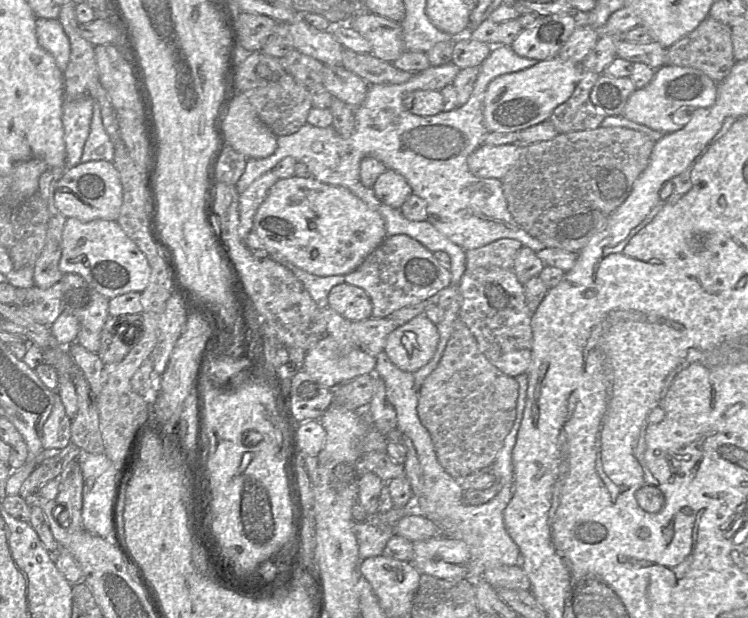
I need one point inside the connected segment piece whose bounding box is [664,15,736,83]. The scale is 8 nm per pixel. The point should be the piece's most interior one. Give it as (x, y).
(708, 48)

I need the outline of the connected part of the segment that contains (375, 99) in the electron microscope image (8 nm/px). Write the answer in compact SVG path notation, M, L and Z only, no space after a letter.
M497 45L492 48L492 51L490 54L487 56L487 58L480 64L479 66L479 73L476 78L472 94L469 98L469 100L461 105L456 107L455 109L452 109L447 112L441 111L438 114L431 115L431 116L419 116L410 113L408 110L403 105L403 100L406 97L406 95L410 92L416 91L416 90L438 90L440 91L443 87L445 87L448 84L452 84L454 78L460 71L460 68L457 67L455 64L452 62L449 62L446 65L442 66L429 66L427 69L414 73L412 77L405 83L401 84L375 84L375 85L369 85L367 95L365 100L362 102L362 104L358 107L355 108L354 110L354 115L355 115L355 131L354 133L349 137L349 138L343 138L341 137L332 127L327 127L327 128L320 128L313 126L311 124L305 123L296 133L286 135L286 136L279 136L277 137L277 149L276 151L270 155L269 157L266 158L260 158L260 159L254 159L254 158L249 158L246 163L246 168L242 176L240 177L239 181L236 184L236 188L239 195L239 216L240 216L240 222L239 222L239 227L238 227L238 233L239 237L241 240L245 240L246 236L252 231L253 229L253 222L254 222L254 216L260 207L260 205L264 202L266 199L269 190L271 187L279 180L277 174L275 173L275 166L283 160L285 157L293 157L297 162L303 162L305 163L309 170L312 173L312 177L315 178L316 180L329 184L329 185L334 185L334 186L342 186L350 190L353 194L355 194L357 197L359 197L362 201L364 201L369 208L375 208L375 209L380 209L380 206L378 205L378 202L381 202L375 195L373 188L365 187L361 181L360 181L360 163L363 158L365 157L373 157L376 158L377 160L381 161L387 169L391 169L396 171L397 173L401 174L408 182L410 187L412 188L412 192L425 200L426 205L427 205L427 219L440 233L445 235L449 240L451 240L453 243L457 244L459 247L461 247L464 251L468 251L471 249L475 248L480 248L482 246L485 246L491 242L494 242L499 239L504 239L504 238L510 238L510 239L516 239L521 242L523 246L529 247L532 249L534 252L539 252L546 248L546 245L537 240L536 238L532 237L529 235L521 226L514 220L512 217L511 213L508 210L507 206L507 201L504 197L503 194L503 188L502 188L502 183L501 180L495 179L495 178L481 178L477 177L474 174L472 174L468 168L467 164L467 159L469 155L475 151L479 146L481 146L484 143L485 137L488 133L487 128L485 127L484 124L484 119L483 119L483 103L484 103L484 96L485 96L485 91L487 89L487 86L489 83L495 79L496 77L507 74L507 73L512 73L512 72L517 72L521 71L524 69L527 69L529 67L534 66L536 63L538 63L537 60L535 59L530 59L530 58L524 58L519 55L517 55L509 45Z

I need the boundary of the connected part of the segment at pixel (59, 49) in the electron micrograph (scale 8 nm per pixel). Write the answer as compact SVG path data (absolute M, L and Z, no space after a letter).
M36 19L36 36L39 45L50 53L64 73L70 59L70 41L58 19Z

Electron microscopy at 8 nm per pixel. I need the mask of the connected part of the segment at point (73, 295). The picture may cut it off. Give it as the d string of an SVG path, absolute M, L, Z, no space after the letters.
M76 273L63 274L62 310L75 316L80 324L76 342L97 353L102 328L109 316L109 300Z

